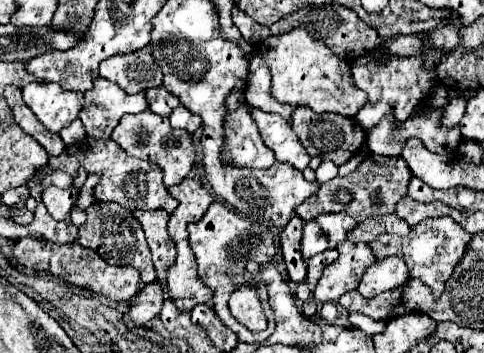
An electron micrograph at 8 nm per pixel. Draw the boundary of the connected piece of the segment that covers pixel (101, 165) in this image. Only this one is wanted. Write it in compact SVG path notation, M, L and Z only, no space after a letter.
M86 137L82 143L64 149L58 157L50 157L44 173L52 171L66 171L72 179L76 179L78 169L84 169L88 175L100 175L100 183L94 187L96 201L114 201L118 205L128 207L130 211L136 209L164 209L168 215L174 213L178 201L172 199L162 183L162 169L156 163L140 161L136 157L128 157L112 139L92 139Z

